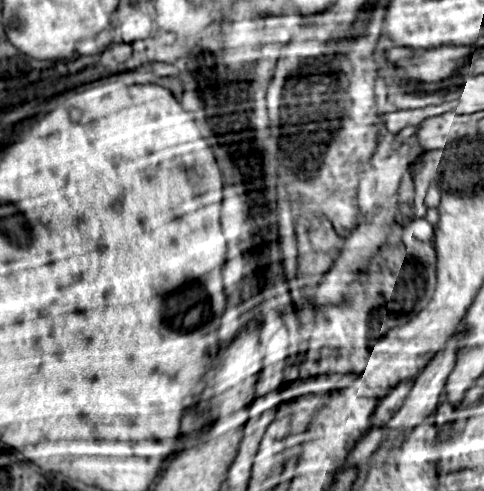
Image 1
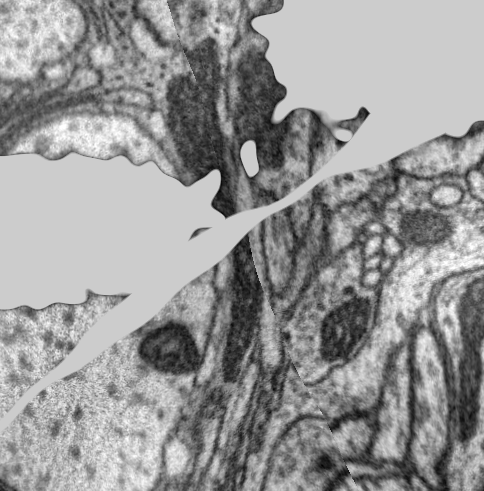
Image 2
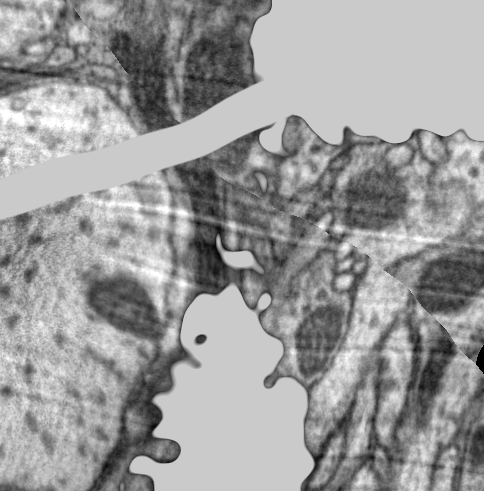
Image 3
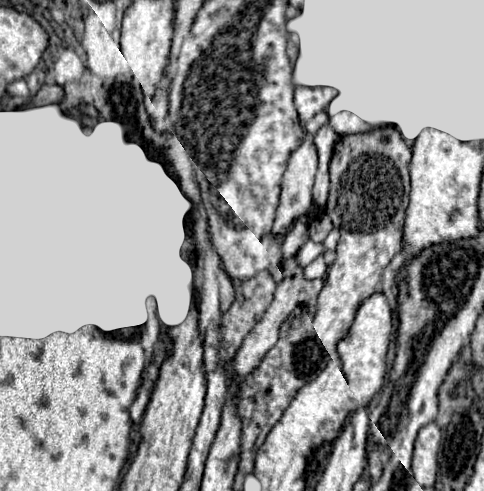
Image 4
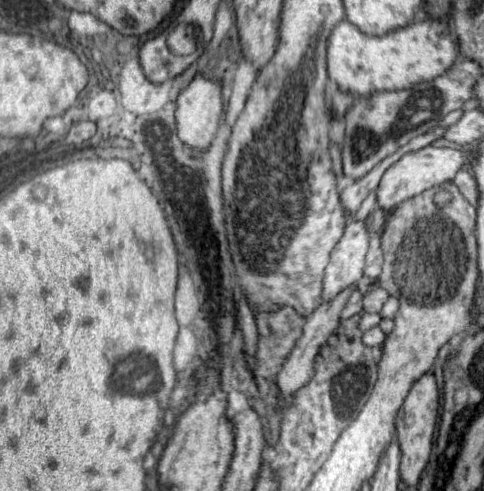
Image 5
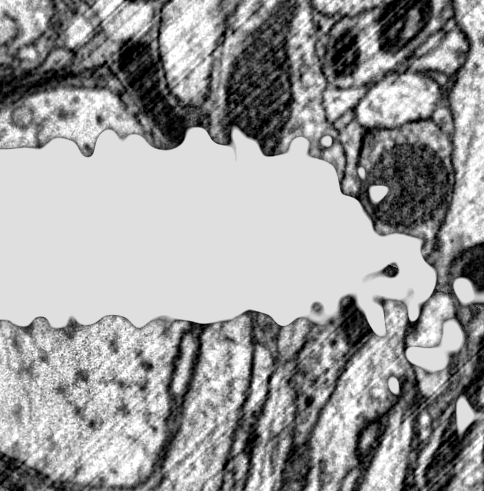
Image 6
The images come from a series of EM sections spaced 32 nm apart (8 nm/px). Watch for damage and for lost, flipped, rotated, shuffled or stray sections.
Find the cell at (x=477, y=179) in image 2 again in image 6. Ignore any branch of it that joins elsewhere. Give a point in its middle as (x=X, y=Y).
(x=442, y=117)

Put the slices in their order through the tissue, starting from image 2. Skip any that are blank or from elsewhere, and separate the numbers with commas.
2, 3, 1, 5, 4, 6

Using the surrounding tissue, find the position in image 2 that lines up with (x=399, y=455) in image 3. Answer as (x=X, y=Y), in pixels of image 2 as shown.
(x=440, y=488)

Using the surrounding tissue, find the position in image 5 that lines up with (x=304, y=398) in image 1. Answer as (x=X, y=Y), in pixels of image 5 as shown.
(x=285, y=478)

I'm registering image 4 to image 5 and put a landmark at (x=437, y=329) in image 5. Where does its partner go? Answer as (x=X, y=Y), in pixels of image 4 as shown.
(x=378, y=252)

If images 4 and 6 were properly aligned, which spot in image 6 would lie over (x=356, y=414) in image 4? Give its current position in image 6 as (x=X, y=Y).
(x=406, y=380)

